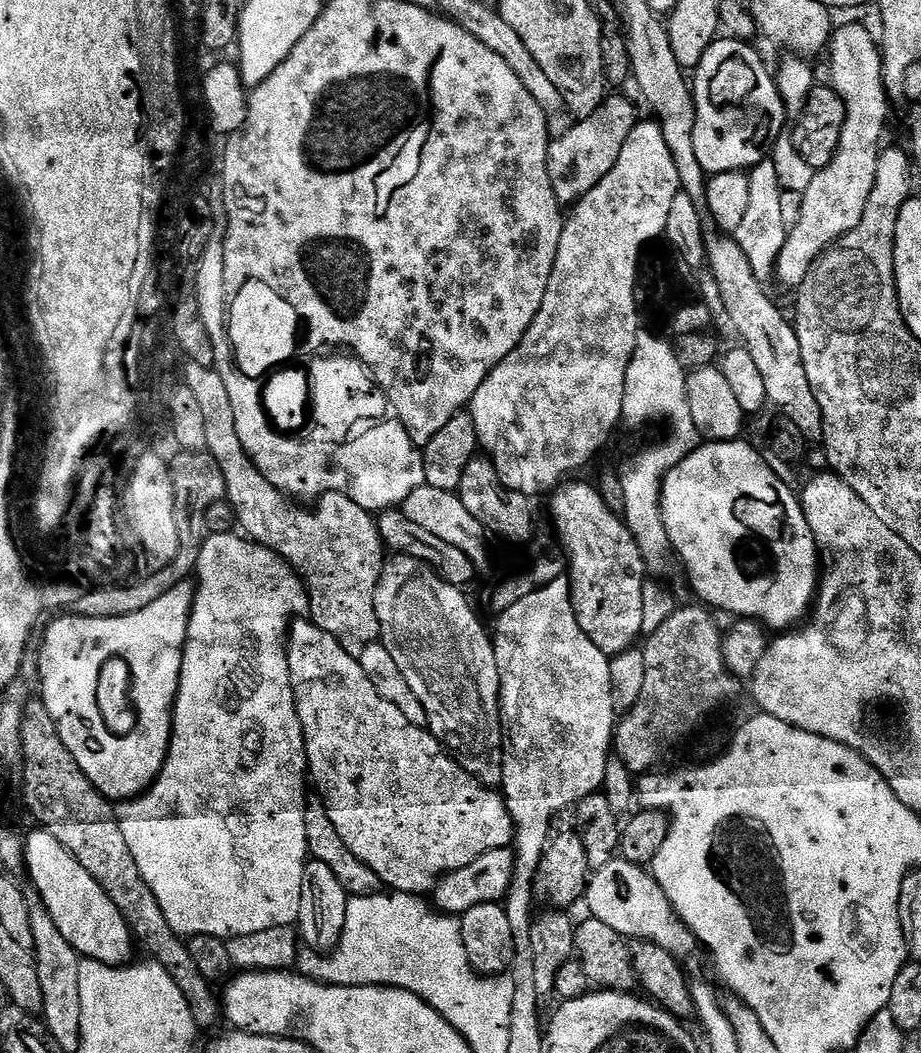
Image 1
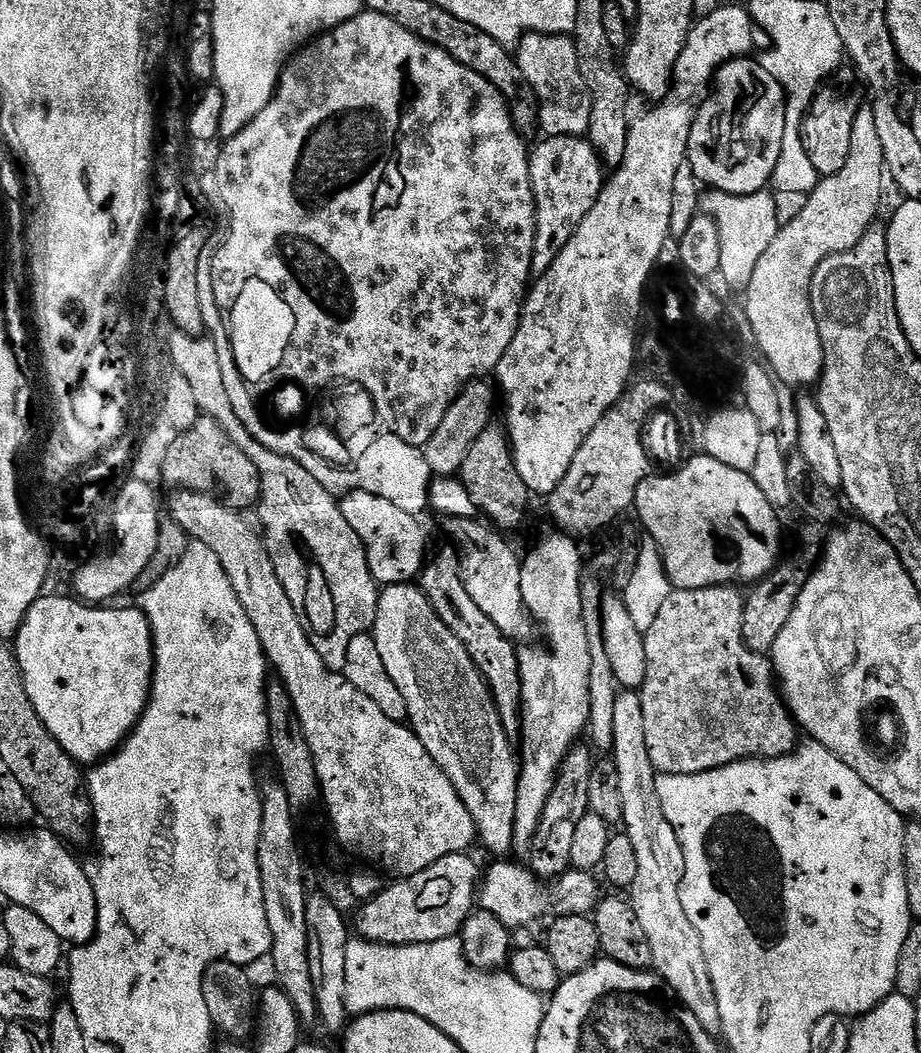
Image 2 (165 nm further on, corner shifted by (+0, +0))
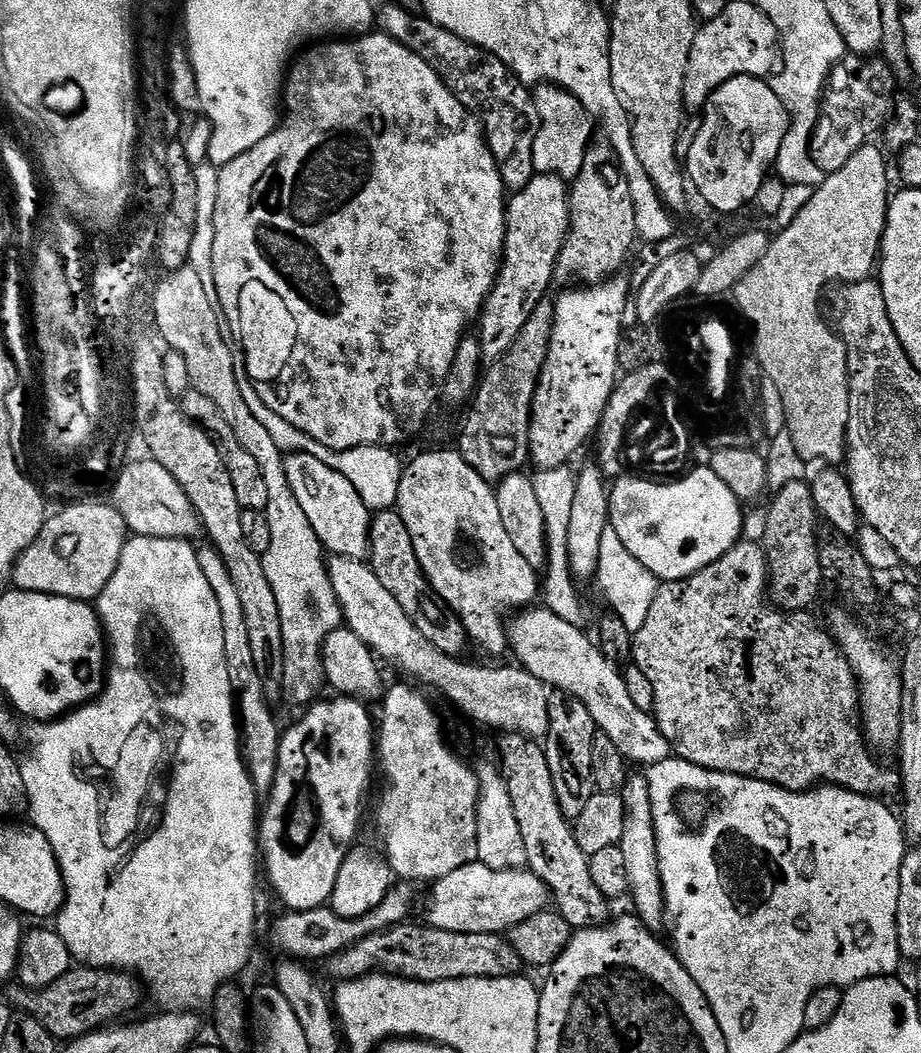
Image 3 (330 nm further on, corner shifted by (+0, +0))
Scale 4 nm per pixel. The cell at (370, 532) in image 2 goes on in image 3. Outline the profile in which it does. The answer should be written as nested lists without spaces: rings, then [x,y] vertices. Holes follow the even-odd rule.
[[[311,451],[295,452],[285,459],[284,469],[294,490],[294,498],[298,498],[298,506],[302,506],[310,526],[314,526],[314,534],[318,534],[320,543],[332,556],[364,560],[370,552],[373,513],[364,505],[358,490],[354,490],[350,478],[326,466],[324,460],[314,458]]]

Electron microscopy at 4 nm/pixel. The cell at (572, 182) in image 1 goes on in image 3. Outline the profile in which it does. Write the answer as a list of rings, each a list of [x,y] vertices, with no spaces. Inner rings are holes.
[[[535,175],[522,191],[515,193],[508,200],[508,230],[506,246],[504,247],[504,265],[500,268],[500,277],[496,279],[496,285],[492,288],[491,295],[485,304],[484,311],[478,322],[478,339],[482,346],[482,354],[485,361],[491,362],[502,358],[510,346],[522,334],[522,326],[530,322],[530,314],[539,304],[545,303],[548,287],[553,287],[556,278],[556,263],[562,254],[562,248],[568,237],[570,222],[572,221],[572,202],[570,188],[559,176]]]

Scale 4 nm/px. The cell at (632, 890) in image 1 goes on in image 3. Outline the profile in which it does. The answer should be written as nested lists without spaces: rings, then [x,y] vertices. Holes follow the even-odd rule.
[[[482,863],[467,864],[462,870],[454,870],[454,874],[446,874],[446,878],[435,881],[431,885],[432,893],[428,896],[427,923],[438,930],[450,930],[454,934],[501,934],[511,933],[514,926],[526,922],[534,914],[545,911],[550,904],[550,893],[546,882],[538,878],[528,868],[494,871]]]

